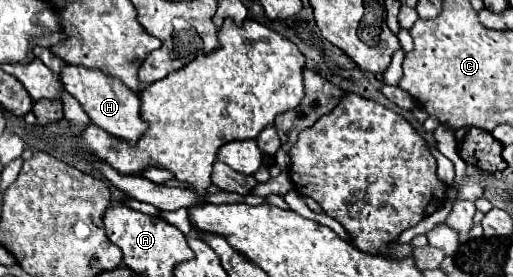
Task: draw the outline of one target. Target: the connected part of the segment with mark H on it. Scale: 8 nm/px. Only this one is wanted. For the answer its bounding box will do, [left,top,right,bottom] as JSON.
[59,65,147,145]

